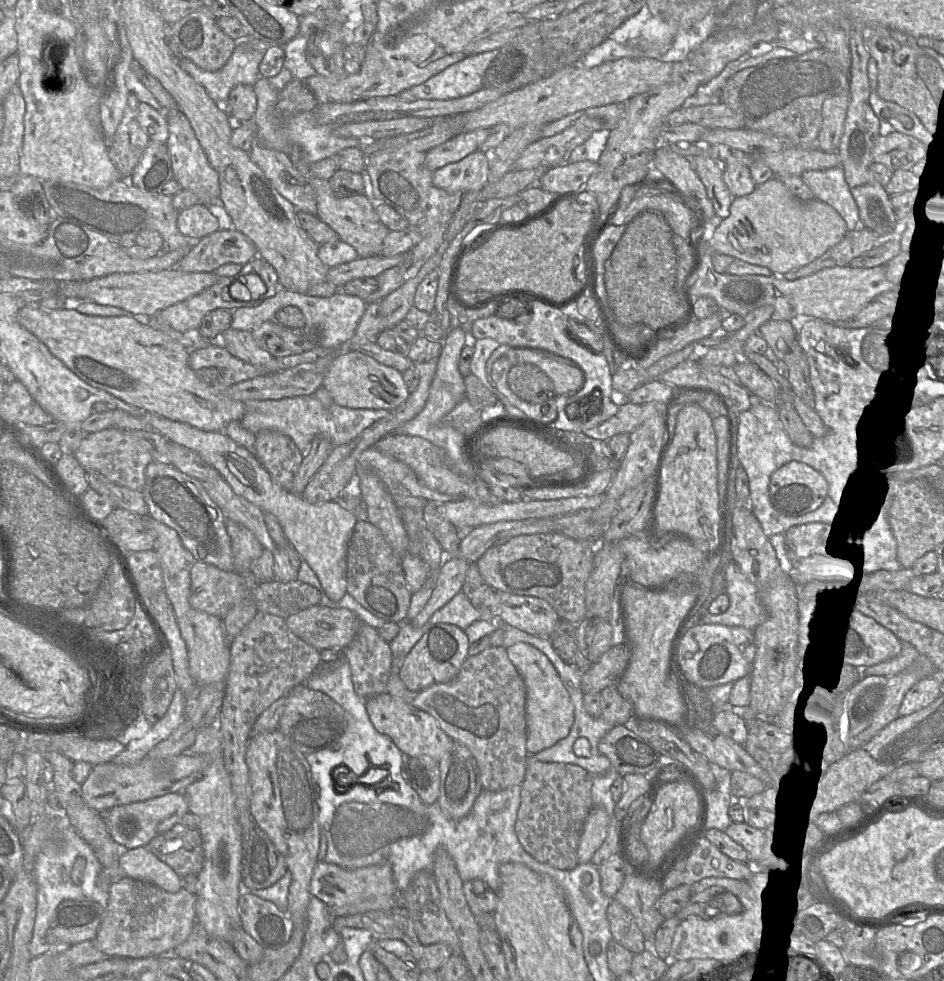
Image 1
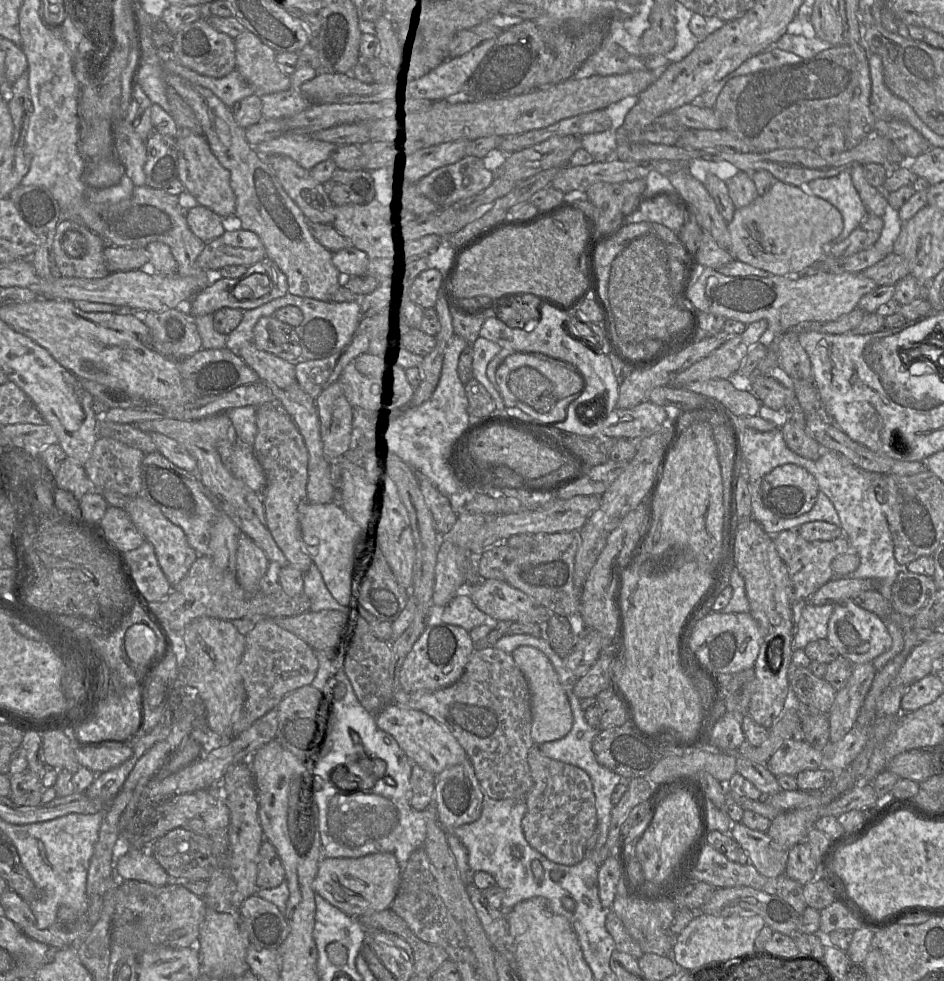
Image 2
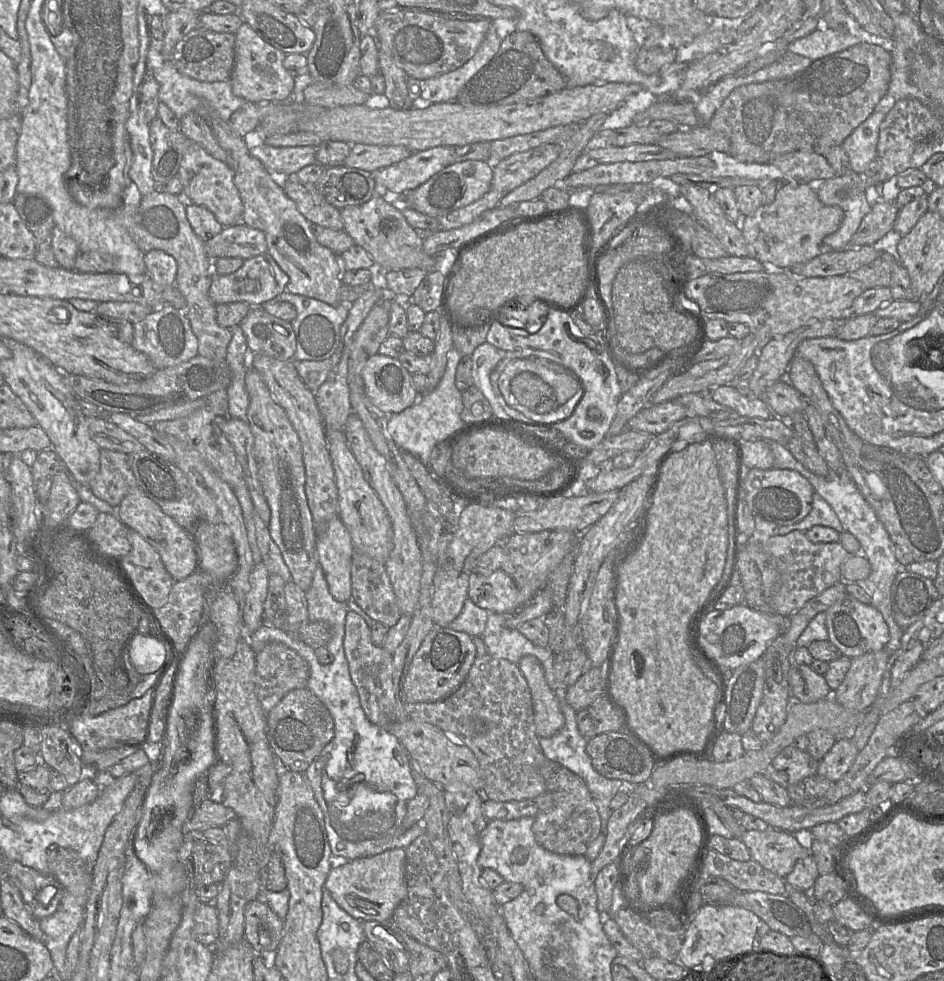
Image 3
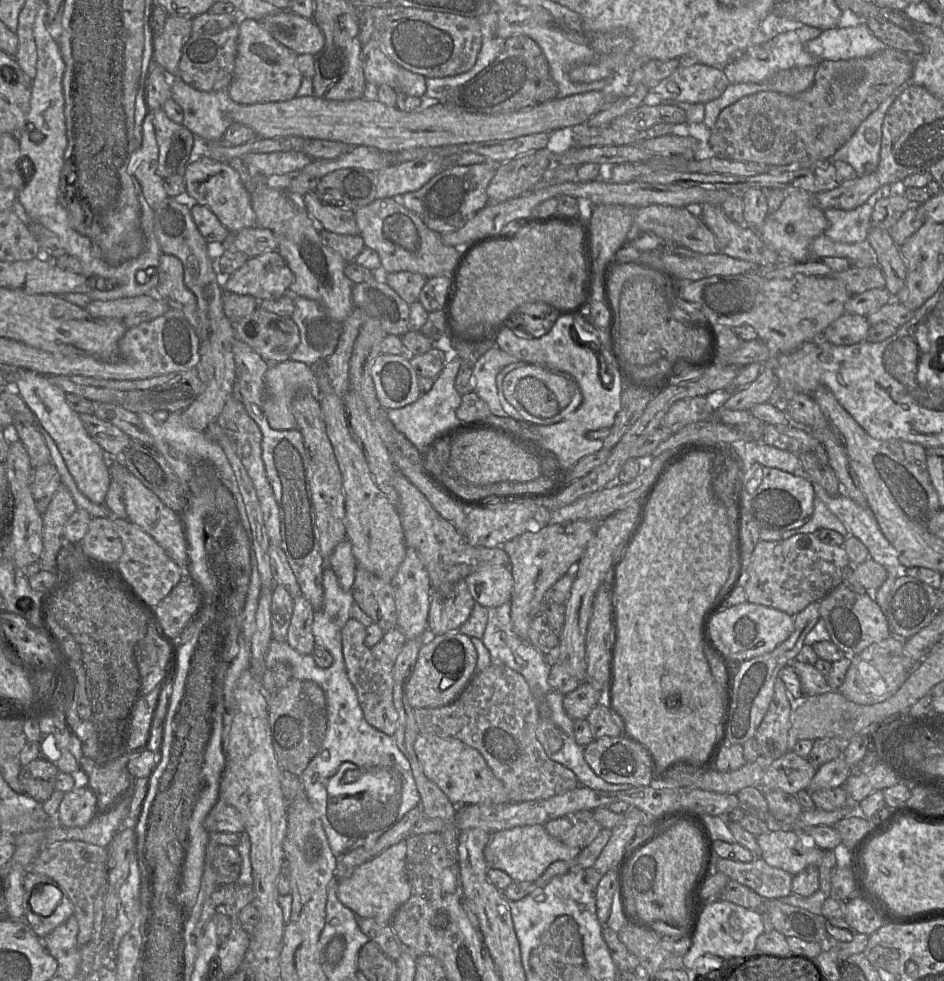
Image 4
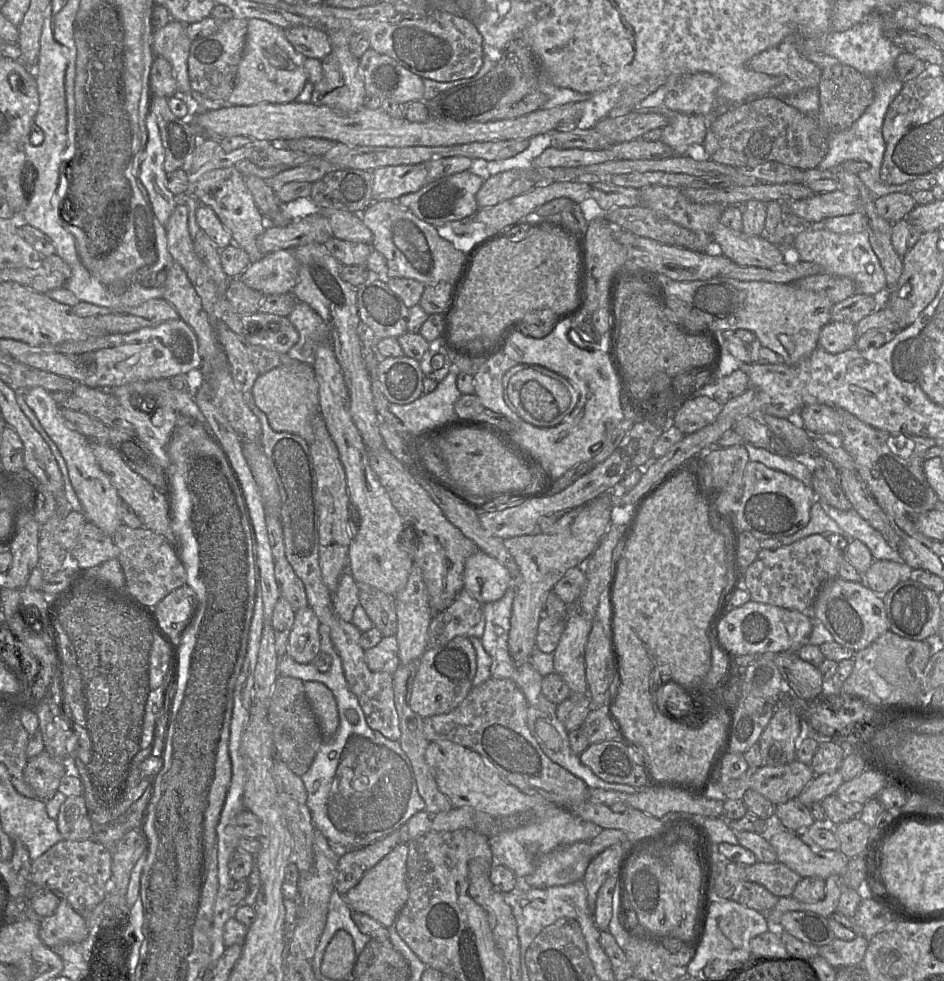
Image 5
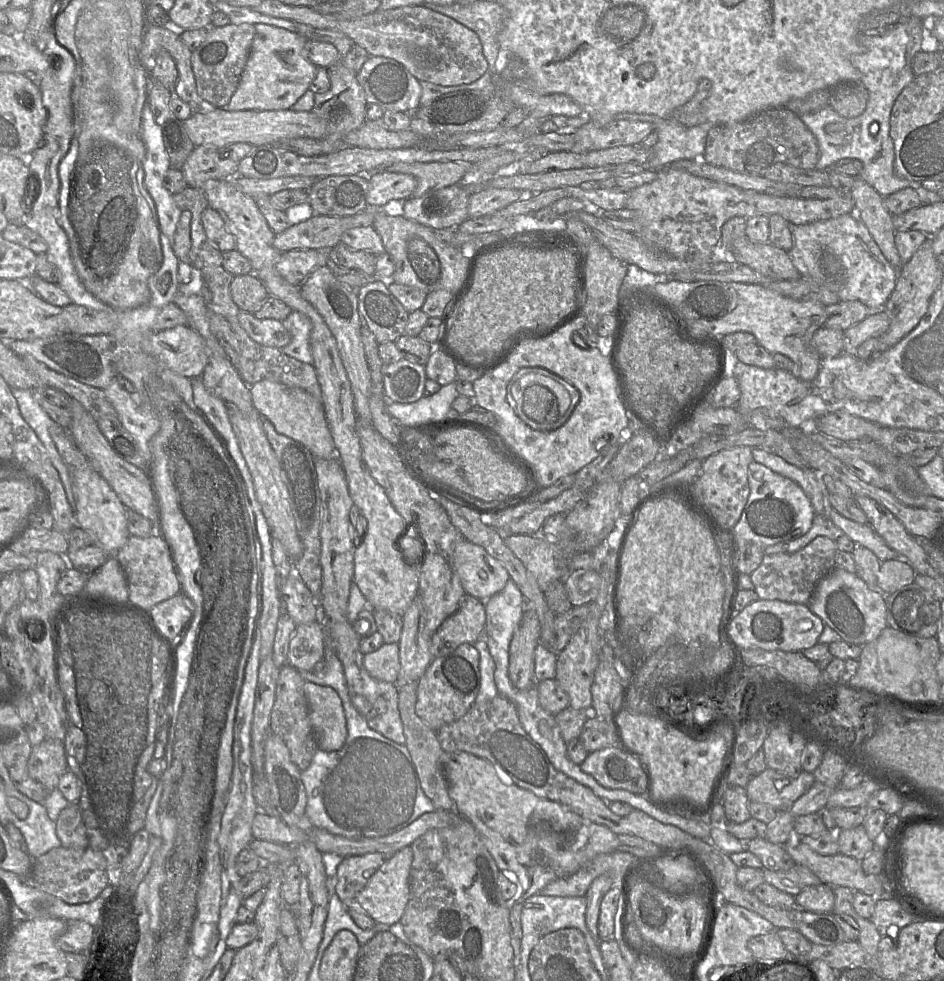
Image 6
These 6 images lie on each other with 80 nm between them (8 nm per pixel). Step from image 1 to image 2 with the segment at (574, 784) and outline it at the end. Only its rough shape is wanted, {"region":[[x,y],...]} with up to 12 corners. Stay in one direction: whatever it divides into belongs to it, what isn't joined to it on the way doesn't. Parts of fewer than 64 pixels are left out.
{"region":[[528,753],[522,829],[557,864],[587,855],[597,829],[589,775]]}

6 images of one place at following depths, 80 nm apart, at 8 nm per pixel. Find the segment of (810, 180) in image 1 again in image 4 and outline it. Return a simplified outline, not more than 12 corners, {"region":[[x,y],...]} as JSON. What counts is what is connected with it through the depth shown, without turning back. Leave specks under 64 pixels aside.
{"region":[[873,207],[825,210],[823,234],[848,244],[867,240]]}

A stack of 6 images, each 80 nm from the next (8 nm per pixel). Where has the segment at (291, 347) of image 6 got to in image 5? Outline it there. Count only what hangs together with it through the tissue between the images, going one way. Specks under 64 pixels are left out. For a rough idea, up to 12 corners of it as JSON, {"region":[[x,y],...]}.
{"region":[[307,303],[288,316],[299,340],[287,355],[313,367],[330,329]]}

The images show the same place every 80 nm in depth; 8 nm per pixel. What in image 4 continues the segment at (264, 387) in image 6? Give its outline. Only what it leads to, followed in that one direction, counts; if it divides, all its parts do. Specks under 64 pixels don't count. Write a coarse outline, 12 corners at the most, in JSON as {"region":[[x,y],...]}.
{"region":[[293,360],[265,373],[264,414],[271,428],[297,428],[291,402],[318,373]]}

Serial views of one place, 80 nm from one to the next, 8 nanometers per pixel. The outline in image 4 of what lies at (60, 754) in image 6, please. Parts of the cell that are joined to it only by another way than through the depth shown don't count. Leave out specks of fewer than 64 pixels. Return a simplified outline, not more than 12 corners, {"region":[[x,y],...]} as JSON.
{"region":[[39,757],[22,766],[25,794],[43,804],[59,772]]}

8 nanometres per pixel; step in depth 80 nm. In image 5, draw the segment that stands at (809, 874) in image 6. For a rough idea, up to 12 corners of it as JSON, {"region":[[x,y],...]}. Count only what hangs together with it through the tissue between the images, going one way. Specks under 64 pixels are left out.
{"region":[[779,862],[745,866],[747,882],[779,898],[792,896],[800,875]]}

